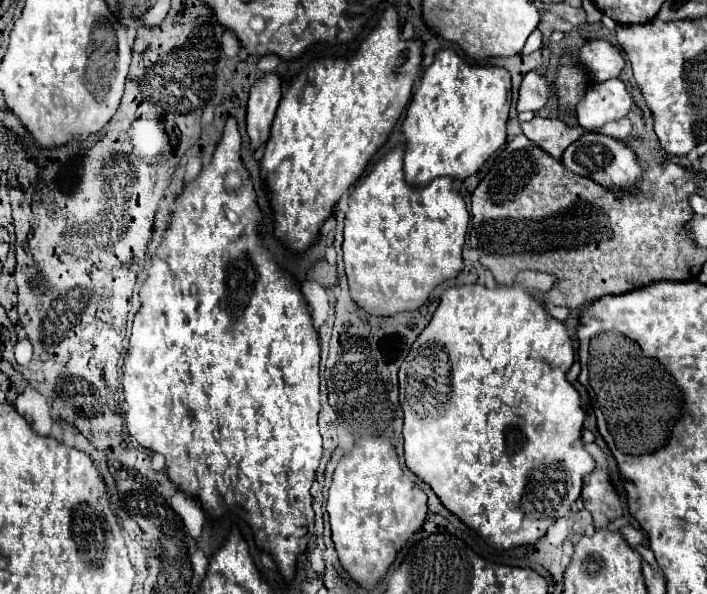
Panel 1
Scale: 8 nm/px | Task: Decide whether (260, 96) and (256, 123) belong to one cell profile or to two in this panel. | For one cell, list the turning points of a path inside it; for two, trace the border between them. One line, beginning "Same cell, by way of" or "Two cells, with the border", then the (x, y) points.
Same cell, by way of (261, 108)

